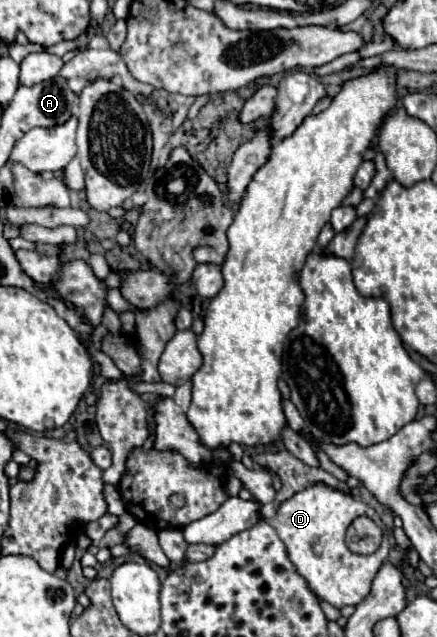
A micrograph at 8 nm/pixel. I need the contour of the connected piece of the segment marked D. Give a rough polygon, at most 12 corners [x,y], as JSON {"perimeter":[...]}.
{"perimeter":[[324,483],[270,525],[308,587],[342,609],[370,591],[390,543],[346,547],[368,505]]}

